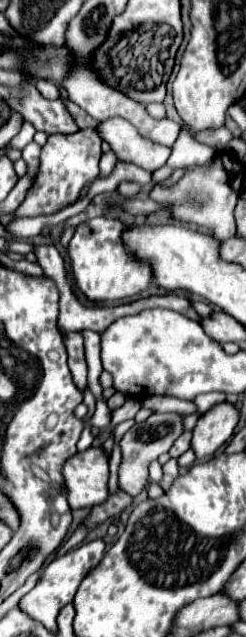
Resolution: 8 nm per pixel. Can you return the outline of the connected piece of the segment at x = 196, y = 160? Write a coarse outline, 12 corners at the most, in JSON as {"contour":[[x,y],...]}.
{"contour":[[181,131],[169,161],[153,171],[157,183],[175,169],[207,165],[217,151]]}

